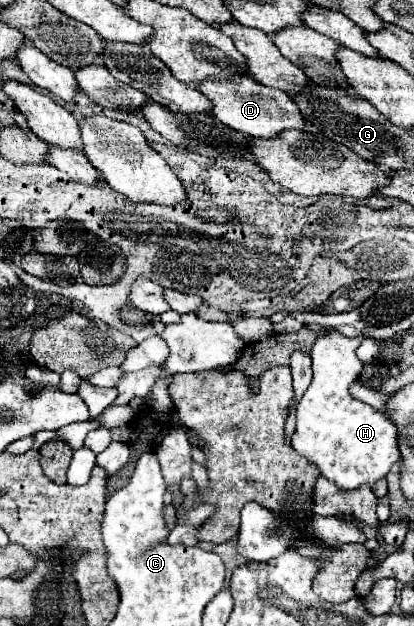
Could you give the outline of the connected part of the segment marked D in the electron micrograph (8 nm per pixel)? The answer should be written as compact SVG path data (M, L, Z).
M241 76L239 80L233 78L233 82L213 82L213 80L199 82L197 90L211 100L211 110L209 110L211 116L215 116L225 126L255 138L273 138L279 136L283 130L289 128L305 130L307 126L307 120L301 116L299 108L285 92L267 88L255 82L251 76Z

